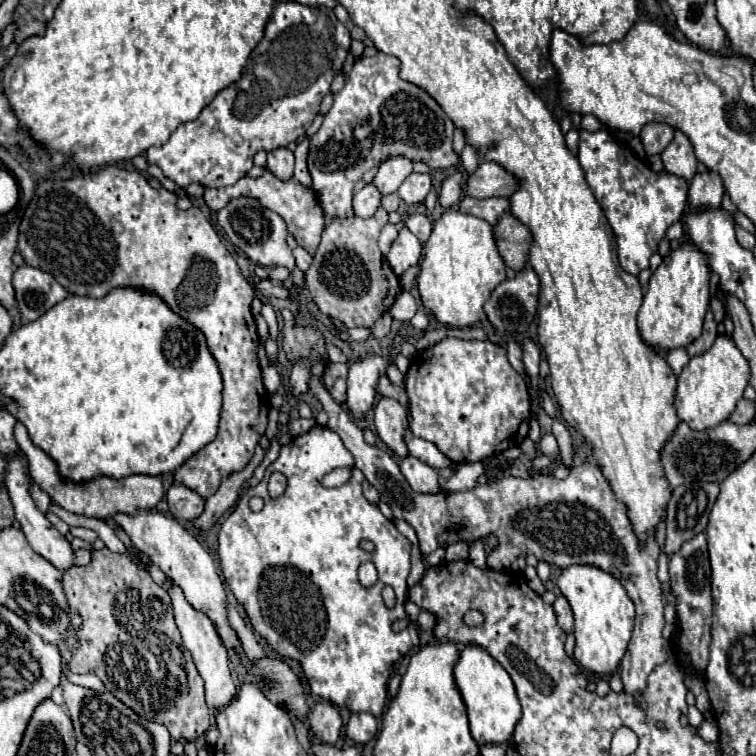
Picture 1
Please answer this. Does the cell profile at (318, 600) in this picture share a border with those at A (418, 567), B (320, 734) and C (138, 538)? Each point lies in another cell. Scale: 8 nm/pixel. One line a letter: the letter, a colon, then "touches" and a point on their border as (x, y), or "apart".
A: touches (409, 571)
B: touches (331, 702)
C: touches (220, 573)

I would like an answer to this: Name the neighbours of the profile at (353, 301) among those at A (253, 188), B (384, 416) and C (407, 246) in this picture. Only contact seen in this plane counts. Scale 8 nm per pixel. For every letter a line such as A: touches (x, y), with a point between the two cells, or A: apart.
A: touches (320, 238)
B: apart
C: touches (391, 267)

